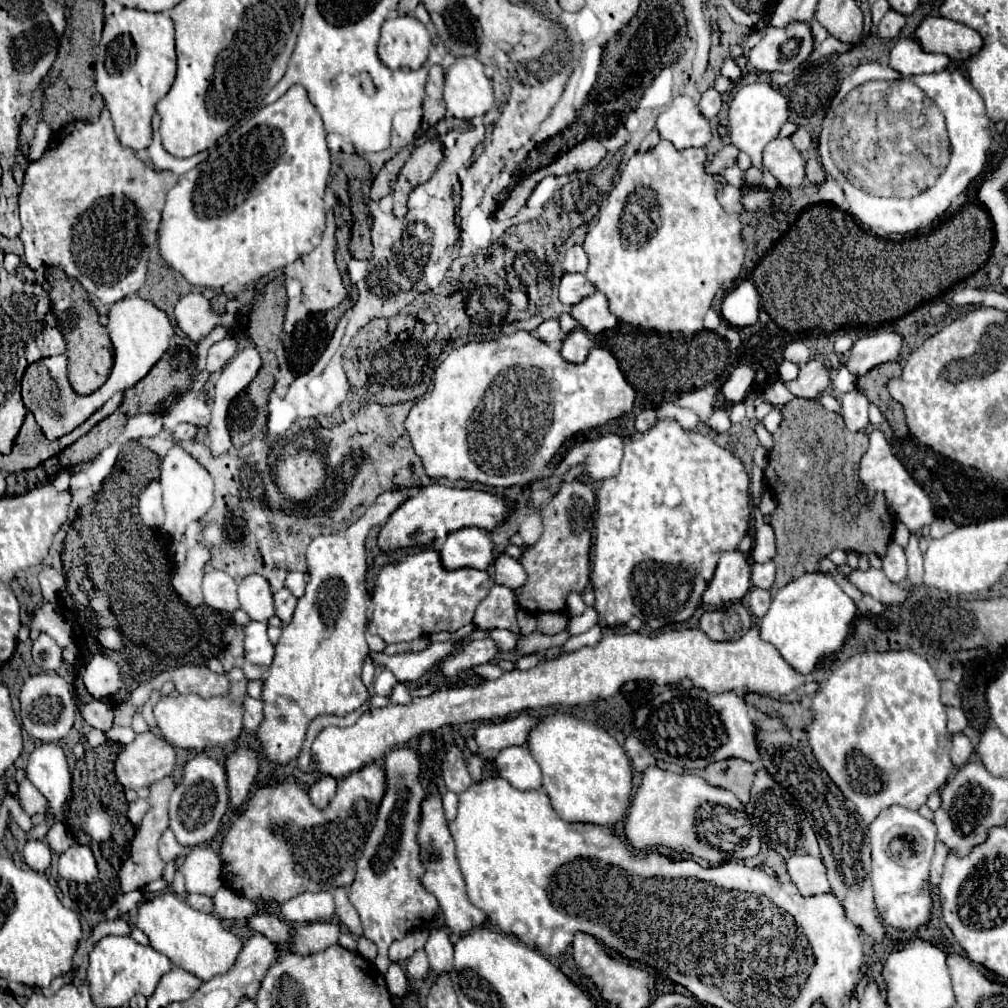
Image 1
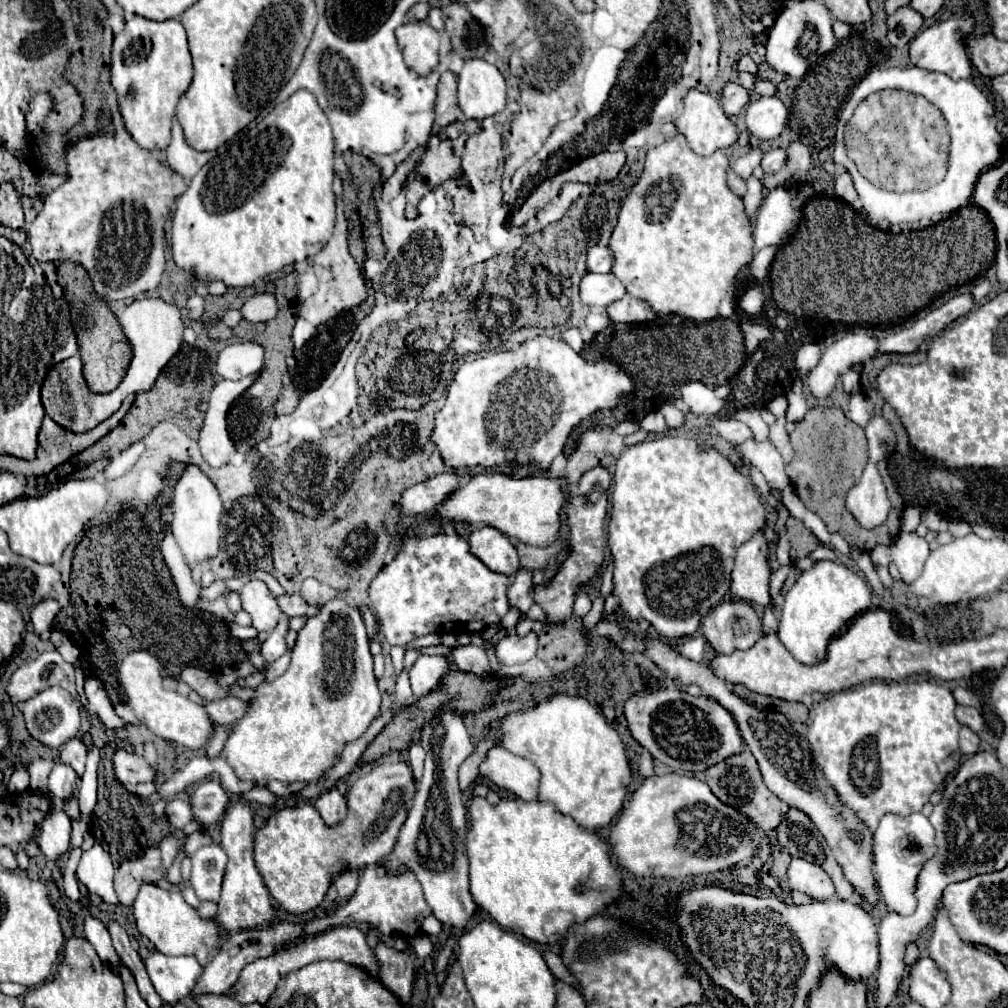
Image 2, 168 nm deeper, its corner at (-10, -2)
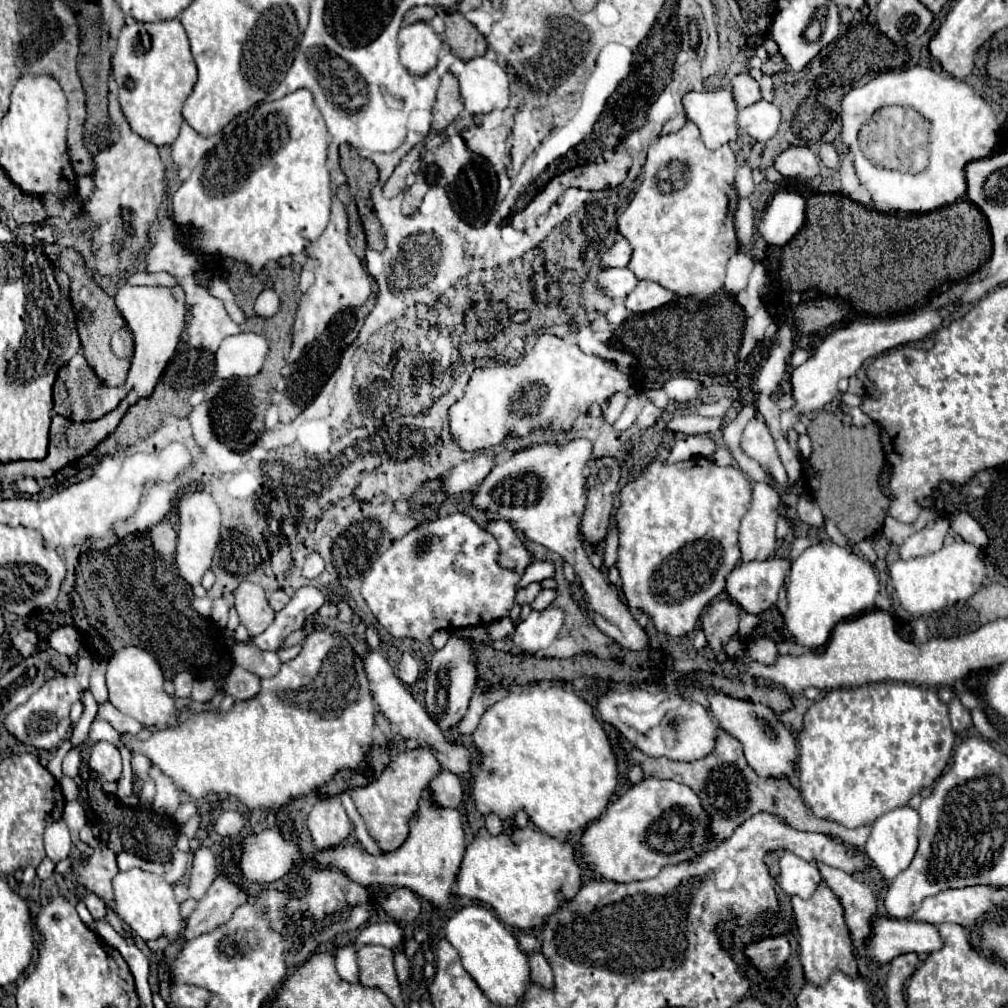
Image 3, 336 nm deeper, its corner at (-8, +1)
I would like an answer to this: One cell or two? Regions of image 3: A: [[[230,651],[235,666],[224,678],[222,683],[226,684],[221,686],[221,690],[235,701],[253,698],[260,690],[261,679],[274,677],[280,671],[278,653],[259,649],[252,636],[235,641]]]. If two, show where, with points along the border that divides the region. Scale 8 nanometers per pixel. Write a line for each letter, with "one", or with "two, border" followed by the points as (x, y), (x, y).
A: two, border (235, 665), (240, 665), (260, 679)

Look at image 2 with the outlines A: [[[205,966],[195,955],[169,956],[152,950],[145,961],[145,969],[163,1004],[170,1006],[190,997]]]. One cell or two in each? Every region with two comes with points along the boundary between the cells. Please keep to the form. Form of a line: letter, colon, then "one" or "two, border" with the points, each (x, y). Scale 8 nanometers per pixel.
A: one

